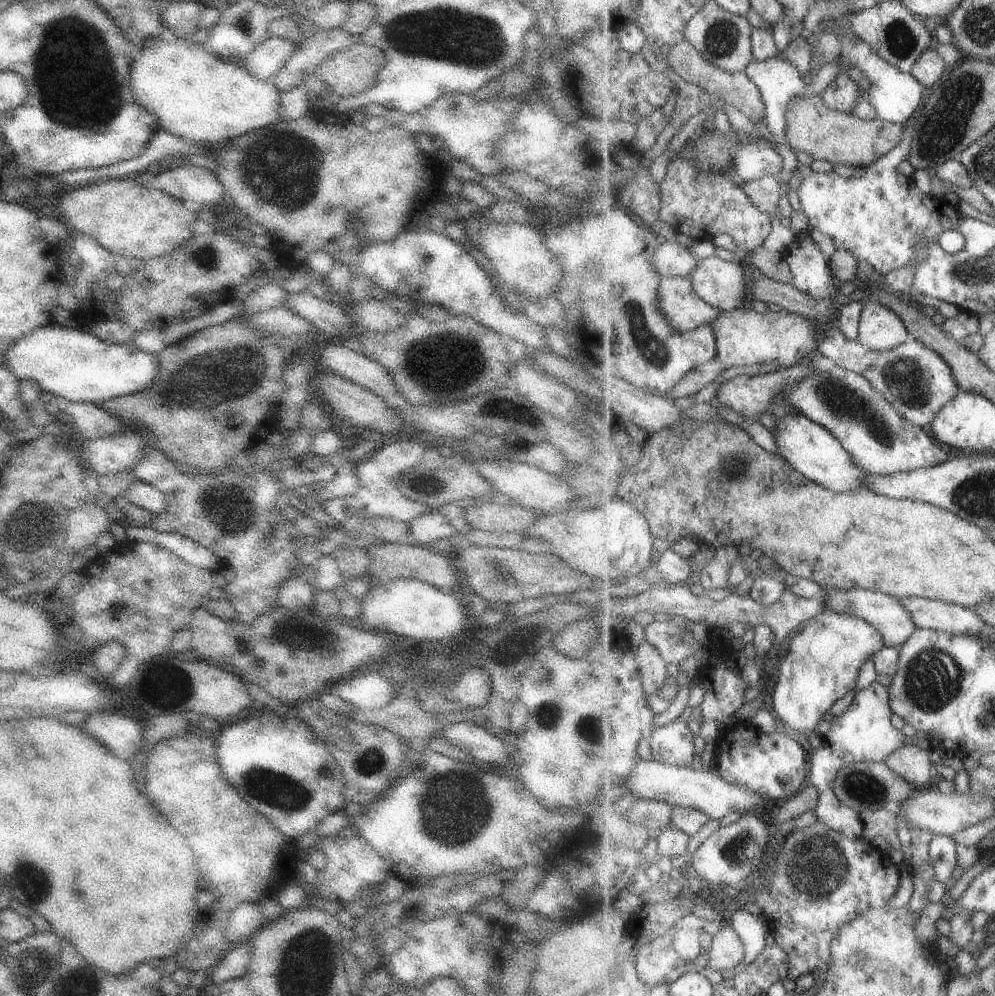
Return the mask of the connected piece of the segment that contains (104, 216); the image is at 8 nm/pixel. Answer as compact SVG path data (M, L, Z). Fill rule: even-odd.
M124 176L98 180L98 182L80 186L80 188L72 188L62 198L61 216L69 230L94 238L109 253L128 254L129 257L142 261L149 258L162 258L162 256L174 252L182 242L192 238L194 235L192 222L196 222L198 213L188 210L182 204L183 202L168 196L155 184L147 187L138 184L137 179L133 176Z

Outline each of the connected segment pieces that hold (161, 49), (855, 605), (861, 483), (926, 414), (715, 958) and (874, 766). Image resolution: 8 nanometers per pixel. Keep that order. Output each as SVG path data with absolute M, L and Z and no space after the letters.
M162 28L158 38L148 38L142 50L136 50L132 60L132 92L136 102L152 112L160 126L170 134L192 143L207 142L224 145L240 135L264 128L280 121L280 96L274 83L254 78L244 65L224 60L211 50L192 41L191 38L176 38L168 28Z
M852 588L852 590L824 590L826 597L826 610L834 610L840 614L850 614L850 616L858 616L871 622L883 634L885 643L889 647L901 647L906 644L914 636L918 629L912 611L904 606L901 598L884 594L884 592L872 589Z
M795 411L786 418L778 419L774 436L776 436L782 456L792 463L796 470L814 482L839 492L852 492L852 490L862 490L868 487L867 470L864 470L864 467L860 466L854 456L844 448L844 443L840 442L840 439L836 438L827 426L822 426L804 413Z
M836 326L828 330L818 348L838 365L866 376L904 418L922 428L932 426L939 417L940 410L944 410L944 406L962 392L952 372L951 363L917 339L892 350L874 351L864 346L854 334L848 334L842 326Z
M732 925L723 928L716 937L710 948L709 956L708 969L722 972L726 972L730 968L735 969L746 958L744 942Z
M864 761L845 766L840 770L838 778L836 778L835 789L838 796L840 796L840 802L856 808L859 813L880 809L890 809L896 813L900 808L900 802L908 800L918 791L912 782L908 782L904 776L896 774L896 771L892 770L891 766L888 766L887 761Z

